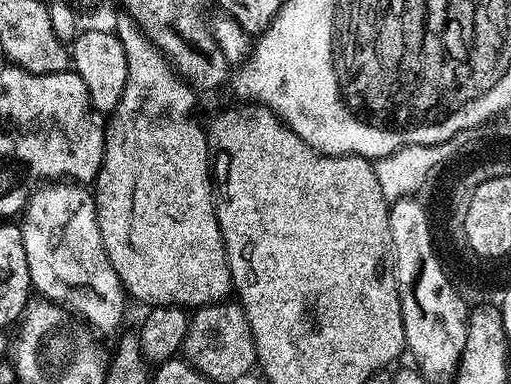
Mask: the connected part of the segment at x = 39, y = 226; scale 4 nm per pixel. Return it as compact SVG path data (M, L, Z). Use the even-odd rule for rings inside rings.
M49 182L46 184L49 184L46 188L38 187L29 197L29 203L25 205L25 211L19 220L19 227L23 234L23 250L27 250L30 285L36 291L38 288L41 291L38 293L44 299L68 306L94 329L117 327L120 329L122 327L122 325L120 326L121 319L125 316L127 293L119 274L115 274L105 253L103 238L99 234L94 193L90 189L89 193L85 189L88 187L77 182Z

